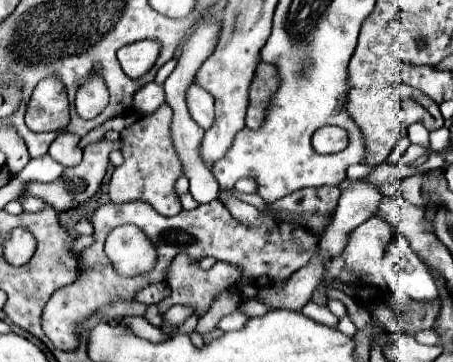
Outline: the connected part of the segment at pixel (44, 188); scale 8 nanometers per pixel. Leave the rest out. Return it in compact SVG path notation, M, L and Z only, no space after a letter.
M105 138L99 140L99 142L89 144L85 148L81 164L77 164L73 168L67 168L65 174L59 180L55 180L53 184L43 184L43 182L31 182L31 184L27 184L27 188L23 190L23 196L27 196L27 194L29 196L37 196L37 198L45 200L47 204L51 204L58 212L63 212L80 205L81 202L85 202L87 198L91 198L99 190L99 186L103 182L103 176L107 172L107 166L109 166L109 154L115 148L121 150L121 144L123 144L121 140L111 142L111 140L105 140Z

